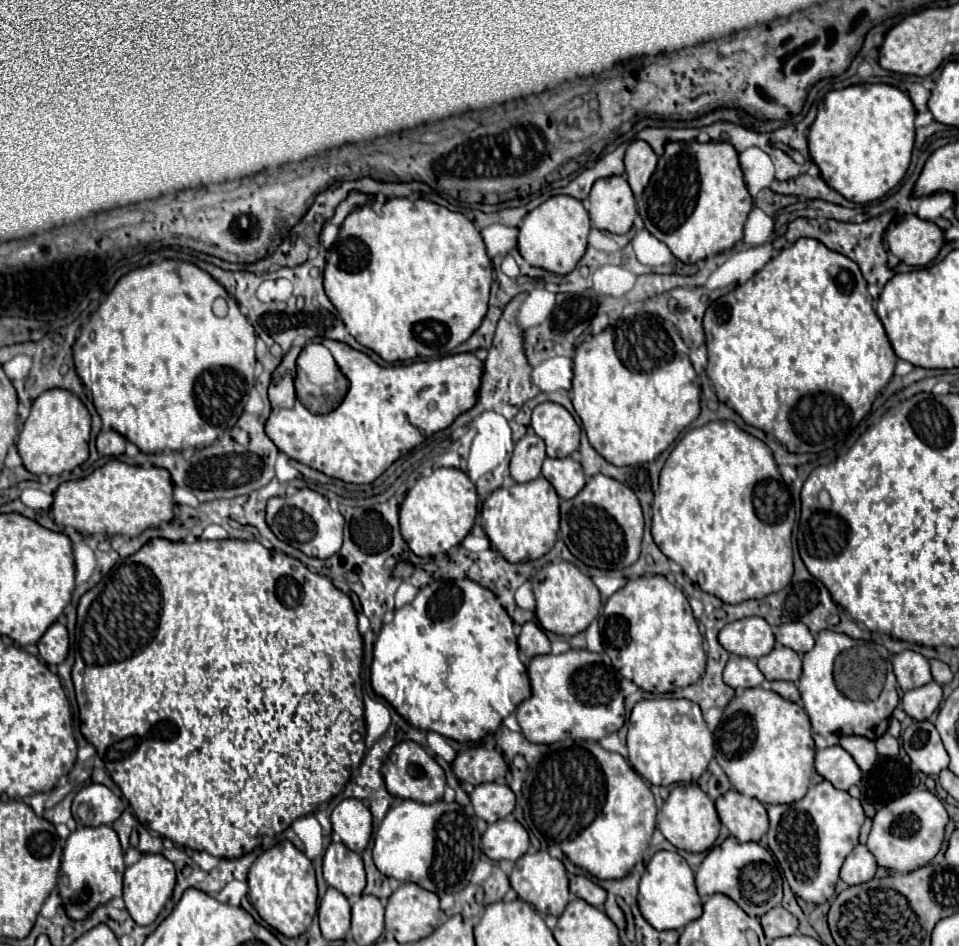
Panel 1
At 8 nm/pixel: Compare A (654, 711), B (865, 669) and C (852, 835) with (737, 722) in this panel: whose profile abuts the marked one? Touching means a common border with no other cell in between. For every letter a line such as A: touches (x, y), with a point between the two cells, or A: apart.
A: touches (714, 745)
B: touches (808, 717)
C: touches (786, 803)

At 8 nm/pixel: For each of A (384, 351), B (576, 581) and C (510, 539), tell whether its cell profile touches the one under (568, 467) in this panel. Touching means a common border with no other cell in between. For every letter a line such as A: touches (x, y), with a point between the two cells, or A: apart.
A: apart
B: apart
C: touches (552, 486)

